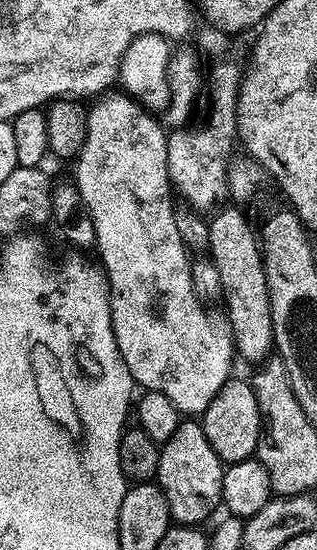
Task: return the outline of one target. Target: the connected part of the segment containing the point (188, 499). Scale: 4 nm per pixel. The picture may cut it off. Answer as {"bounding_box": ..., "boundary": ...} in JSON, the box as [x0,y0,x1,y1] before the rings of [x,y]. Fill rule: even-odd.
{"bounding_box":[155,417,225,525],"boundary":[[[192,417],[185,418],[178,429],[174,429],[174,437],[170,437],[160,447],[155,478],[177,524],[200,525],[203,519],[215,513],[216,507],[218,511],[222,503],[224,469],[225,464],[220,462],[218,453],[214,453],[214,449],[210,449],[210,441],[206,441],[203,422]]]}

